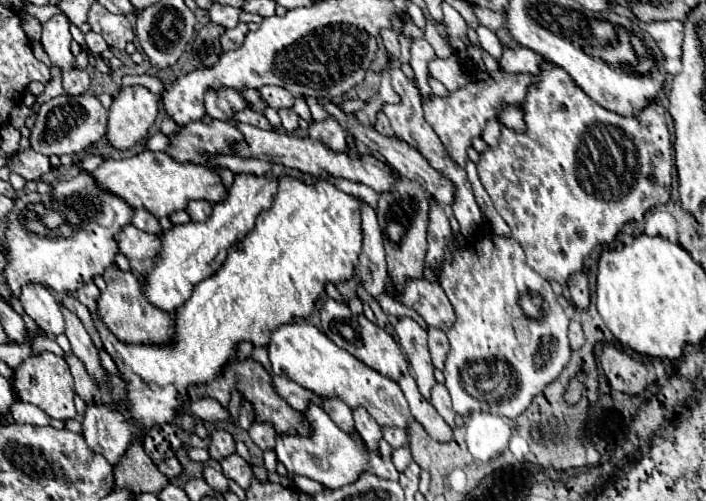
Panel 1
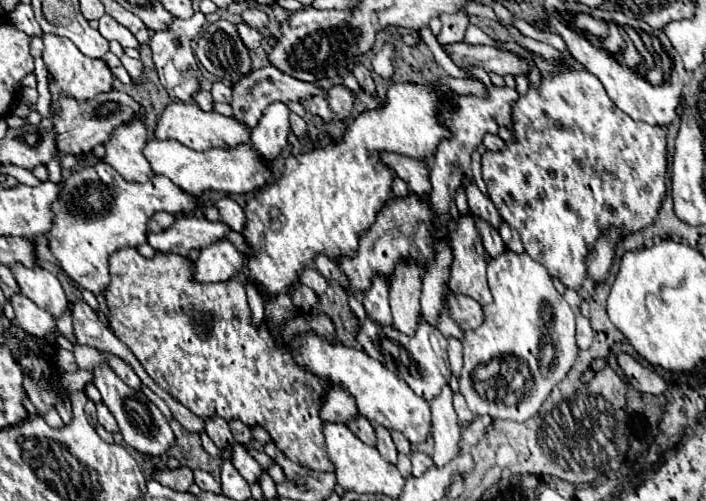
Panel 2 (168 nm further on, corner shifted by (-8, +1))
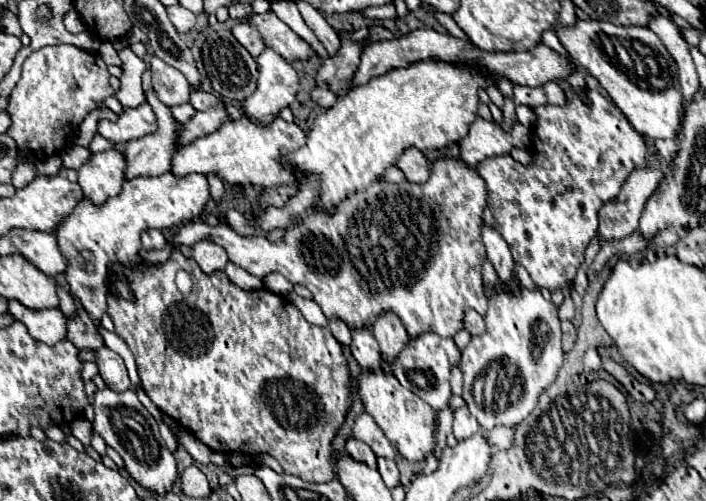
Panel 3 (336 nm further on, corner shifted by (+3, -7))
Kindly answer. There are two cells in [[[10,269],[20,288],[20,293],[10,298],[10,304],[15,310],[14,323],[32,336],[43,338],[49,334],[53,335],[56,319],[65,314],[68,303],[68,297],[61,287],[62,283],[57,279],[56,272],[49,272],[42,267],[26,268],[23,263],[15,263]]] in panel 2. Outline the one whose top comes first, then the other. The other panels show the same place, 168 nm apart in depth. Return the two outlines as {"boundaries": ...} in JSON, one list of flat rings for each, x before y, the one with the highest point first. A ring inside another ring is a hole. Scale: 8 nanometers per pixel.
{"boundaries":[[[15,263,10,269,19,284,20,293,42,310,50,312,55,319,65,314,68,297,56,272,49,272,42,267,26,268,23,263]],[[22,293,14,294,10,302,15,310,14,323,22,330,39,338,53,335,56,330,56,319,50,312,36,306]]]}

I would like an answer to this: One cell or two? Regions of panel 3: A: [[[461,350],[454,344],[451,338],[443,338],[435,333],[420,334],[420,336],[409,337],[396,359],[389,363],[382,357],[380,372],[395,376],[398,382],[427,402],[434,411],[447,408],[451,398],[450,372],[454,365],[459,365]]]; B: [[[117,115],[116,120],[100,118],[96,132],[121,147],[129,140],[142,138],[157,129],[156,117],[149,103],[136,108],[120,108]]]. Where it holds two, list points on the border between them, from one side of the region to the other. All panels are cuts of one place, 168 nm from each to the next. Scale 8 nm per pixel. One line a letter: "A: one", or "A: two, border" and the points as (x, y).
A: one
B: one

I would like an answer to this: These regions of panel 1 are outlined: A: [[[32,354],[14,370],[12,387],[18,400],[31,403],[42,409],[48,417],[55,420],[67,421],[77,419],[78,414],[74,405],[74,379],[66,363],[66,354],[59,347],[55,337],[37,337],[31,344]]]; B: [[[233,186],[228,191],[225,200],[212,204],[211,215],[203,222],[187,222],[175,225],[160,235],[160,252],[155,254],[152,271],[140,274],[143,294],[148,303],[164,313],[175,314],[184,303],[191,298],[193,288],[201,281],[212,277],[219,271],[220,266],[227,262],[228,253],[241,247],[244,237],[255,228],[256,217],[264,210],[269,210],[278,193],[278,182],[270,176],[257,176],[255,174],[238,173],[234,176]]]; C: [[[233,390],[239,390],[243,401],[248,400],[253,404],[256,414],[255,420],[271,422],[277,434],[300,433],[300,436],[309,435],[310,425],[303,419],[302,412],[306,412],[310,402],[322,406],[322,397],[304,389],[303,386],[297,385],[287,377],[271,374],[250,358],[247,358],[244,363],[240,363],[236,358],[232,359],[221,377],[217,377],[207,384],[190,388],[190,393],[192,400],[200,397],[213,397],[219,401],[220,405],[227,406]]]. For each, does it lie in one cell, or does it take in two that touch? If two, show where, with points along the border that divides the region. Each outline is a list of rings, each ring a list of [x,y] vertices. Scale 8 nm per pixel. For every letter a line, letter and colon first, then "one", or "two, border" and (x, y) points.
A: two, border (32, 354), (46, 350), (65, 358)
B: one
C: two, border (272, 374), (270, 378), (275, 392), (289, 405), (301, 412)

